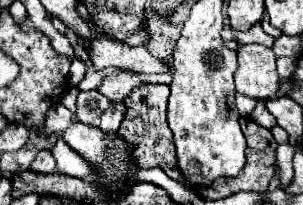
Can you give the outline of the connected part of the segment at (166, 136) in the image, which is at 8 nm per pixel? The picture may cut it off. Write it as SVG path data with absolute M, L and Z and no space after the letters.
M140 84L126 98L126 114L118 128L118 136L124 140L130 160L138 168L162 168L172 180L184 184L184 176L180 176L180 168L176 168L176 146L172 144L172 130L168 128L166 104L168 104L170 88L164 84Z

